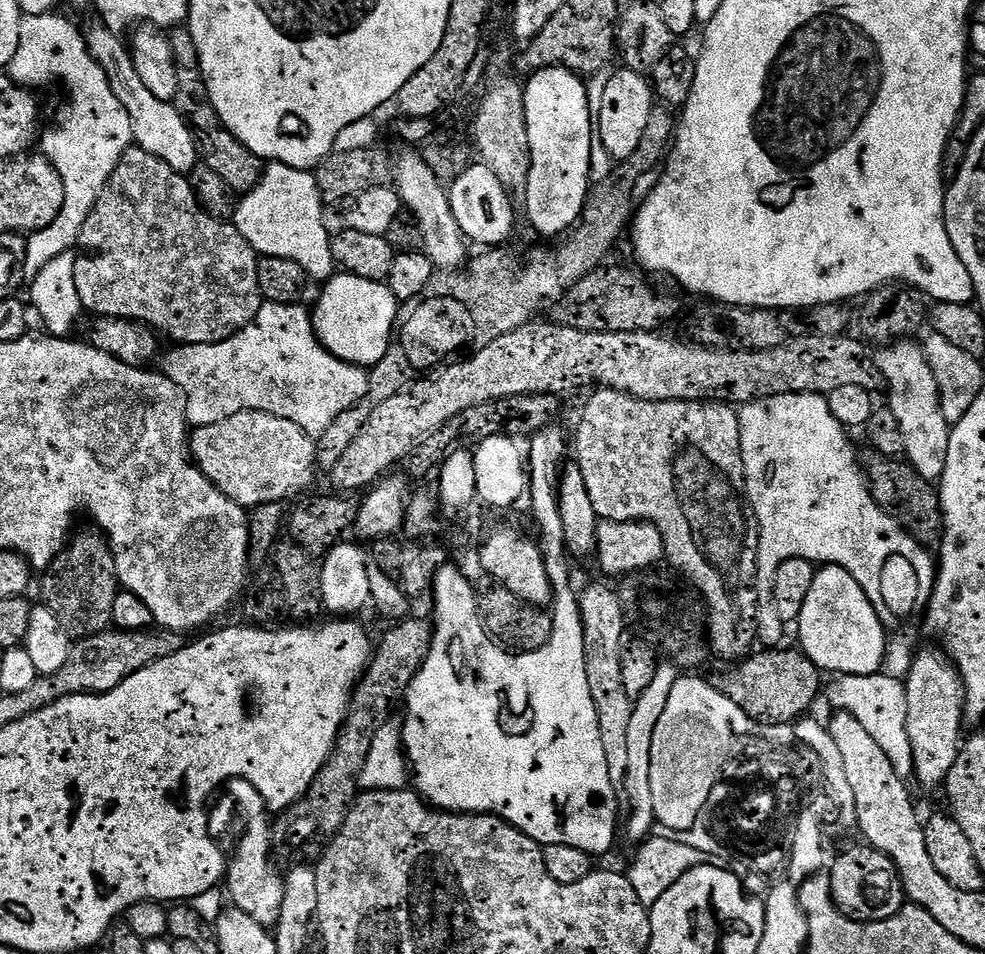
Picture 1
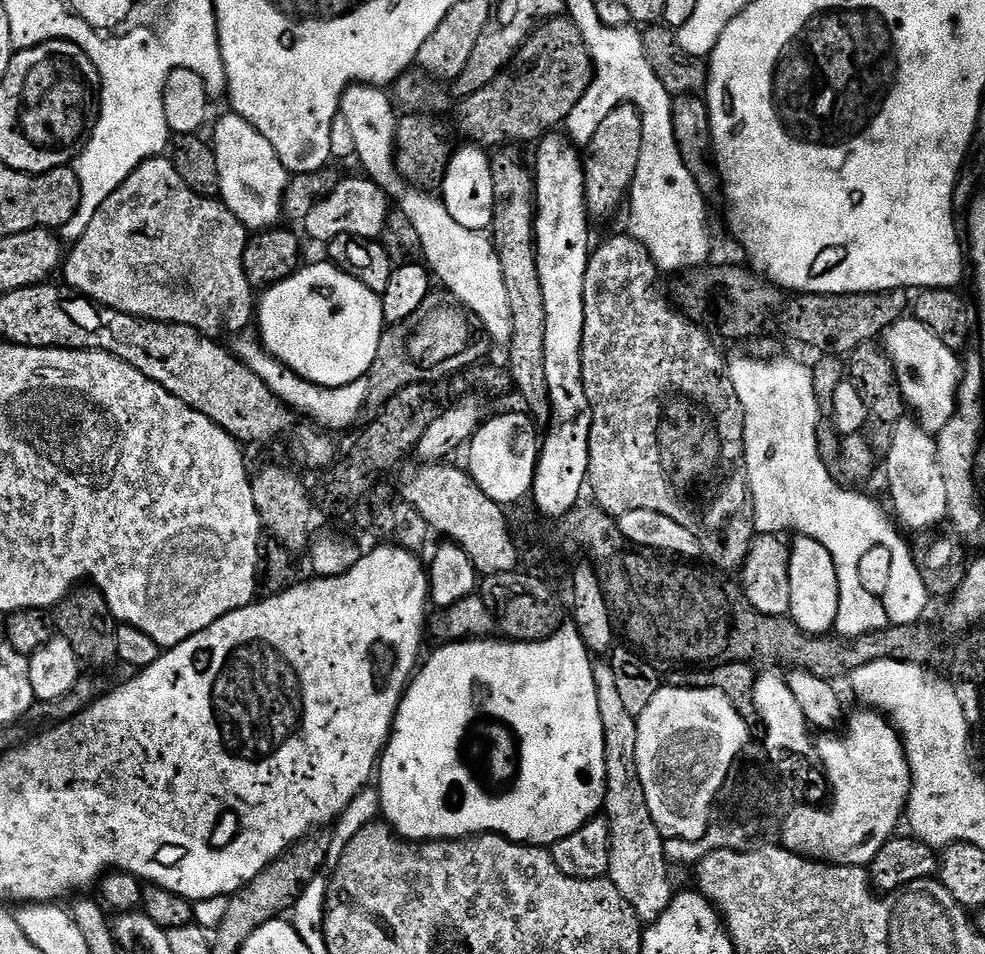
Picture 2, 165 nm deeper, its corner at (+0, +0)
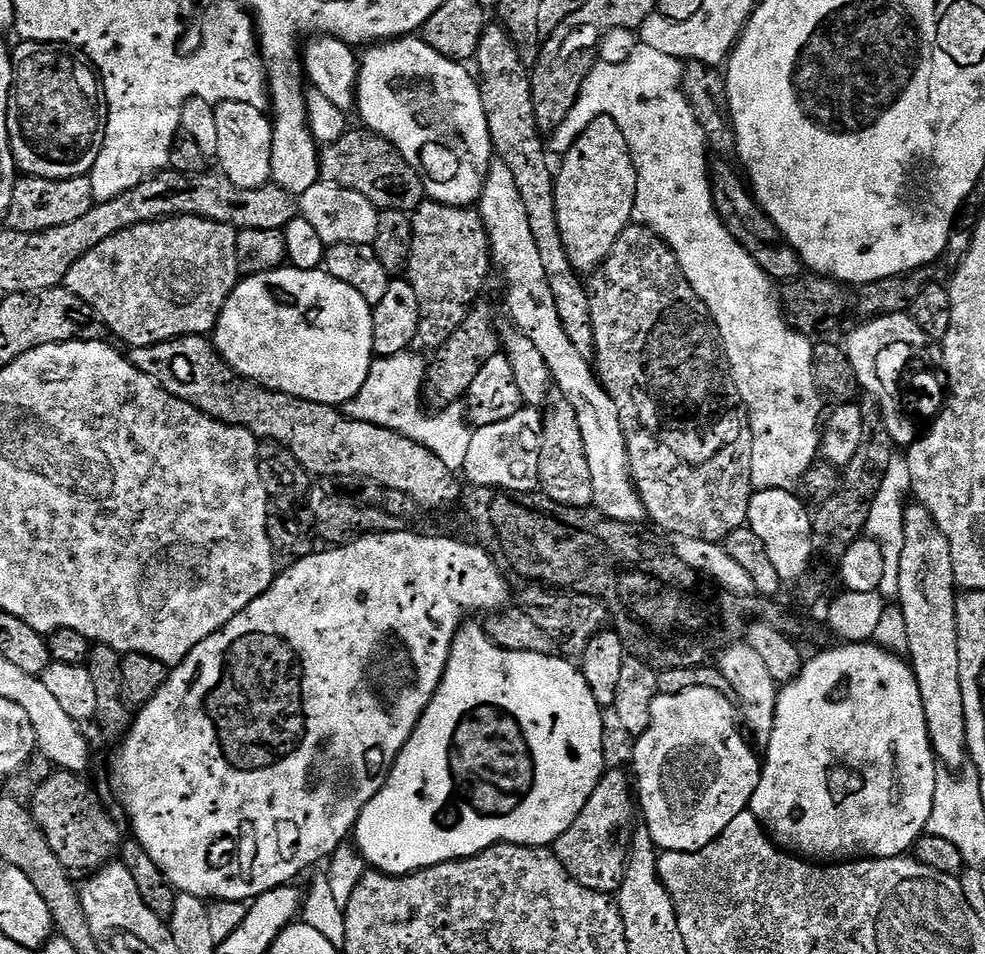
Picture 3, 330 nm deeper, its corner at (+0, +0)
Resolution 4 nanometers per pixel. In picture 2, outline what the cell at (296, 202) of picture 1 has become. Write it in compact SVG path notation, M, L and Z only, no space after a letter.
M235 114L227 115L217 122L216 133L210 136L218 158L219 199L249 230L279 225L286 212L290 173L282 166L274 146L270 146L250 122Z

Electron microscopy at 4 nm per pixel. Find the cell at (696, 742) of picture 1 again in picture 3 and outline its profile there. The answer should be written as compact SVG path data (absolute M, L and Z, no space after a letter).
M691 688L682 694L657 695L650 710L650 726L641 736L635 737L631 768L642 824L648 829L657 849L701 852L720 837L722 830L726 830L738 814L749 811L752 795L760 781L762 764L752 753L753 745L748 745L743 735L733 701L718 690Z

